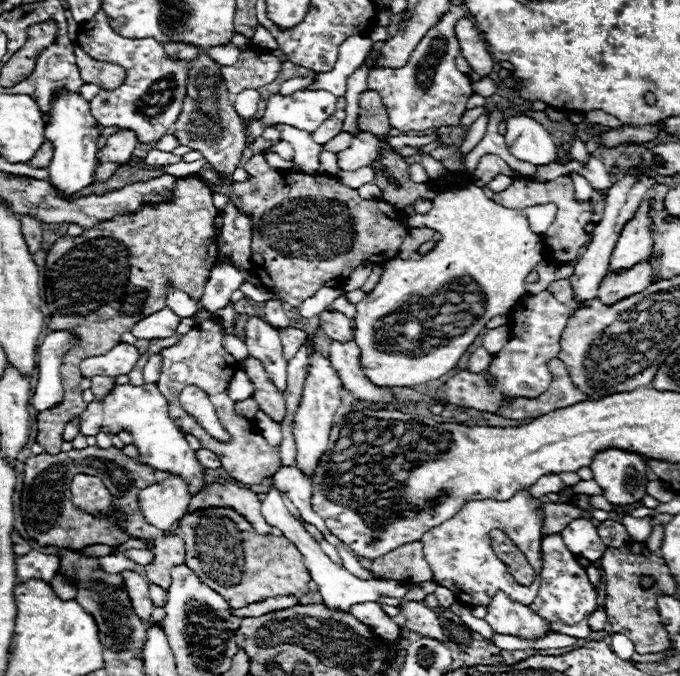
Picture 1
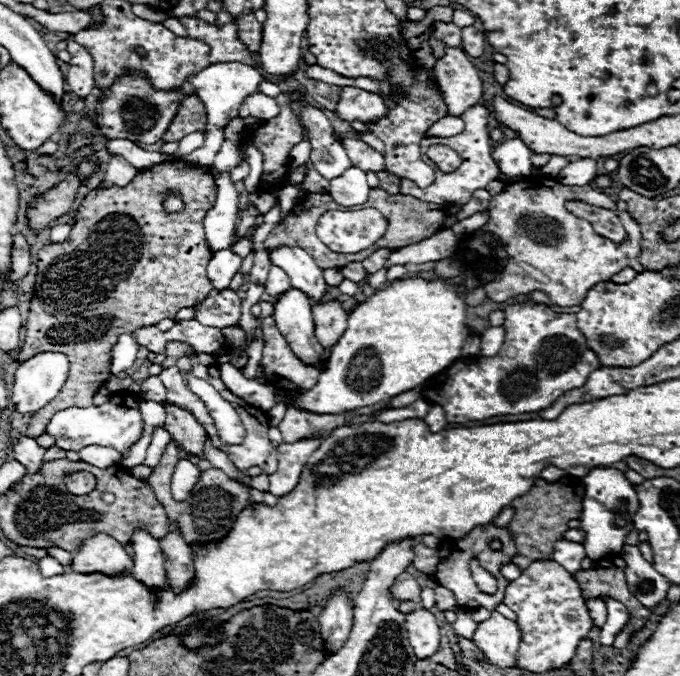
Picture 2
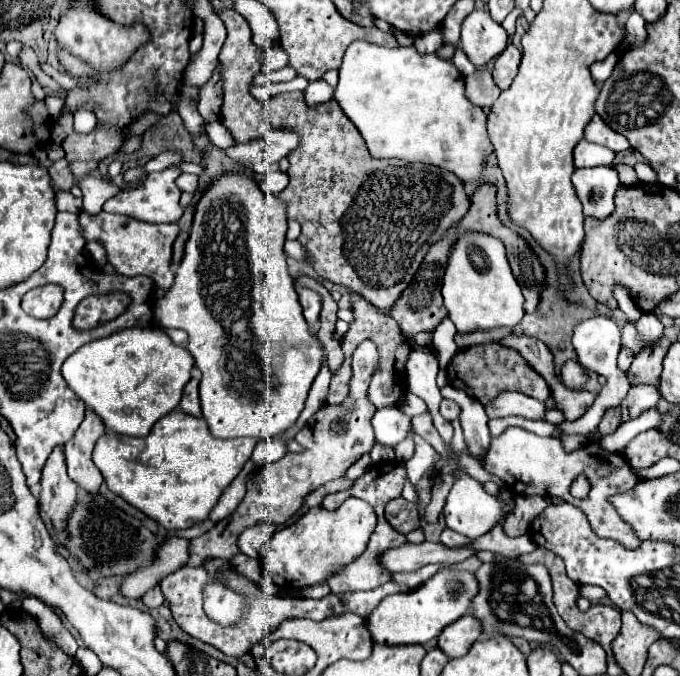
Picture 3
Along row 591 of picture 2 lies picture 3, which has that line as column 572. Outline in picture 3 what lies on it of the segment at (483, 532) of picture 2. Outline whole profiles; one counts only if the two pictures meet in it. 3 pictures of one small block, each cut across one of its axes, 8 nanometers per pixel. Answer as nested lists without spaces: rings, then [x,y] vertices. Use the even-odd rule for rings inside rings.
[[[508,428],[500,436],[492,438],[490,450],[482,464],[490,474],[498,476],[516,494],[538,494],[538,496],[550,496],[550,498],[560,496],[564,502],[578,506],[588,516],[592,530],[600,538],[612,538],[612,540],[620,542],[622,546],[626,546],[628,550],[634,550],[636,546],[642,544],[642,540],[636,536],[636,532],[630,528],[630,524],[626,524],[618,516],[616,508],[610,504],[608,498],[614,494],[632,490],[640,482],[640,476],[632,470],[632,466],[626,462],[626,458],[622,454],[618,454],[618,452],[594,454],[592,450],[596,446],[598,446],[598,442],[586,444],[572,452],[566,452],[560,438],[542,438],[524,428]],[[578,474],[586,474],[592,484],[592,490],[586,500],[572,498],[568,492],[570,482]]]

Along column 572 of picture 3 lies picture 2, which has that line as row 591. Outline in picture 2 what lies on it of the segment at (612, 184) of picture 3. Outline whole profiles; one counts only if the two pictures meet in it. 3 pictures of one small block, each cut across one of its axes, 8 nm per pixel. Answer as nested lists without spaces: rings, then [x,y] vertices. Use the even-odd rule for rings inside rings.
[[[172,530],[164,540],[160,540],[162,552],[166,556],[168,584],[176,594],[188,590],[194,580],[194,554],[192,548],[182,540],[178,530]]]

